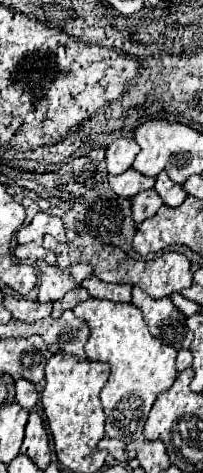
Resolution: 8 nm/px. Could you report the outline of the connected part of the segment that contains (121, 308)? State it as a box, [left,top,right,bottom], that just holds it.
[73,297,177,443]

